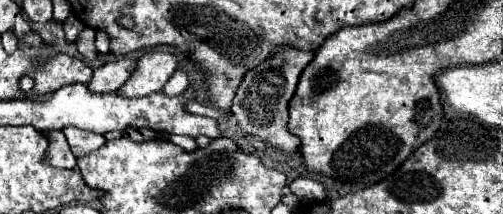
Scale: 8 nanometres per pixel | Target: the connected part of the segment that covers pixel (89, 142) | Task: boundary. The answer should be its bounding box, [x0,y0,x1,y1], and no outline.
[62,126,106,158]

